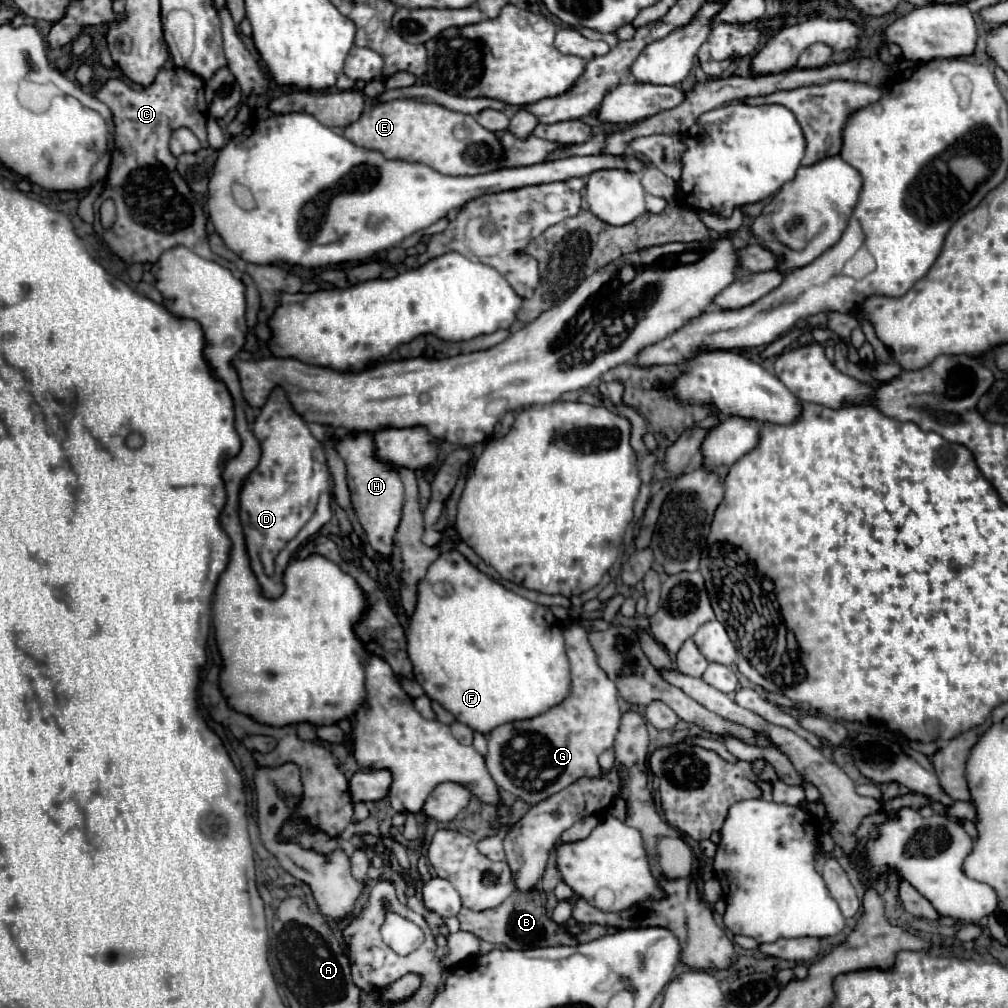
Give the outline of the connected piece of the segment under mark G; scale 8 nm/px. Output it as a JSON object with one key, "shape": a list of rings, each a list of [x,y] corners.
{"shape":[[[569,625],[563,629],[565,635],[565,645],[567,645],[567,657],[571,657],[571,695],[559,703],[557,707],[549,709],[547,713],[533,717],[529,721],[517,721],[517,723],[507,723],[489,733],[489,751],[485,755],[485,765],[497,783],[499,789],[505,789],[519,799],[523,799],[529,805],[535,805],[561,789],[569,787],[575,783],[579,777],[597,777],[603,771],[597,765],[597,757],[613,747],[617,729],[619,729],[619,719],[621,719],[621,709],[617,701],[617,687],[615,683],[601,671],[597,665],[597,657],[587,641],[587,631],[581,625]]]}

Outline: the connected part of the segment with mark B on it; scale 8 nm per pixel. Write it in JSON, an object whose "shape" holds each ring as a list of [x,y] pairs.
{"shape":[[[515,889],[505,903],[493,909],[485,911],[469,911],[461,909],[457,913],[457,919],[461,923],[461,931],[469,931],[477,935],[477,939],[503,945],[507,949],[535,949],[535,947],[557,947],[557,945],[577,945],[577,939],[567,931],[565,925],[555,923],[551,917],[547,917],[545,911],[547,895],[539,889],[529,889],[529,891],[519,891]]]}

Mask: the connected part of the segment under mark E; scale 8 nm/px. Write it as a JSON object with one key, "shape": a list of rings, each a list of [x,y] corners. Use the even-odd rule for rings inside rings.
{"shape":[[[397,99],[397,101],[389,101],[389,103],[379,103],[373,105],[369,111],[365,111],[355,123],[351,123],[349,127],[345,127],[345,137],[351,143],[357,143],[357,147],[365,147],[371,151],[381,151],[387,159],[401,159],[401,161],[409,161],[409,163],[425,163],[429,167],[433,167],[437,173],[443,175],[483,175],[483,173],[491,173],[501,169],[501,159],[505,155],[505,149],[499,141],[499,137],[481,127],[473,115],[461,115],[457,111],[449,111],[441,105],[435,103],[417,103],[413,99]],[[465,123],[471,129],[469,139],[459,141],[453,135],[453,127]]]}

